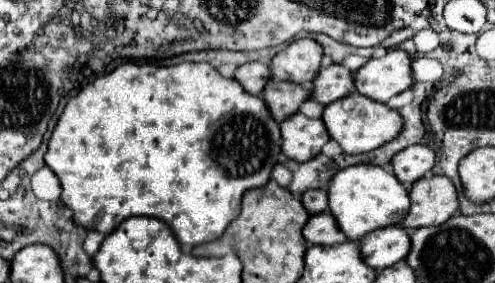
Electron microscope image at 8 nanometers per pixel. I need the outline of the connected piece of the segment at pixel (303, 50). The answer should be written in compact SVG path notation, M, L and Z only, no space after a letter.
M308 37L298 39L270 61L272 77L308 85L308 89L312 89L312 81L320 71L322 55L324 51L318 41Z

